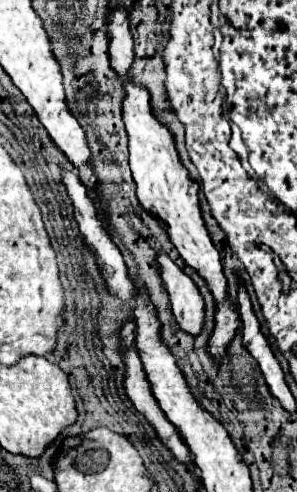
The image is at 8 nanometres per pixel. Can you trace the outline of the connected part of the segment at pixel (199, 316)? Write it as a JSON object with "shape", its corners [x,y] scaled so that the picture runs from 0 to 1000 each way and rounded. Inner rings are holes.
{"shape":[[[552,508],[525,520],[525,541],[599,663],[660,683],[687,654],[687,614],[660,577],[572,528]]]}

